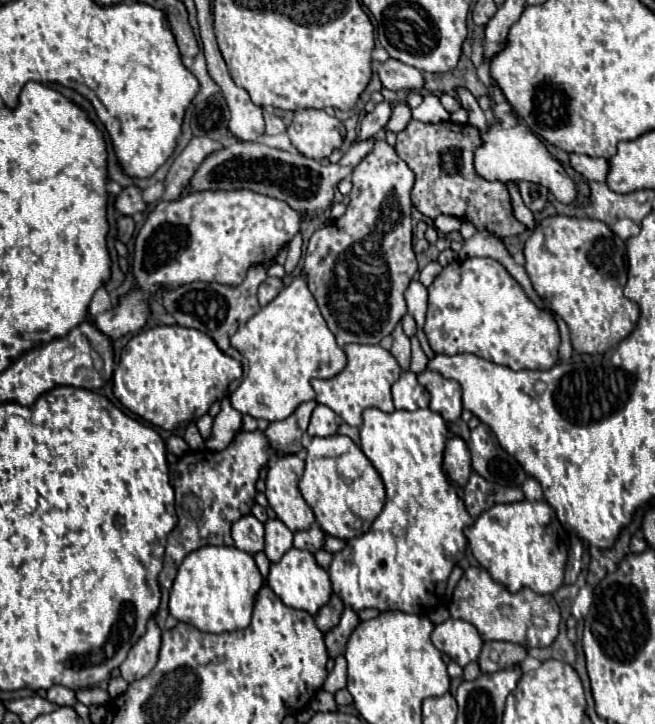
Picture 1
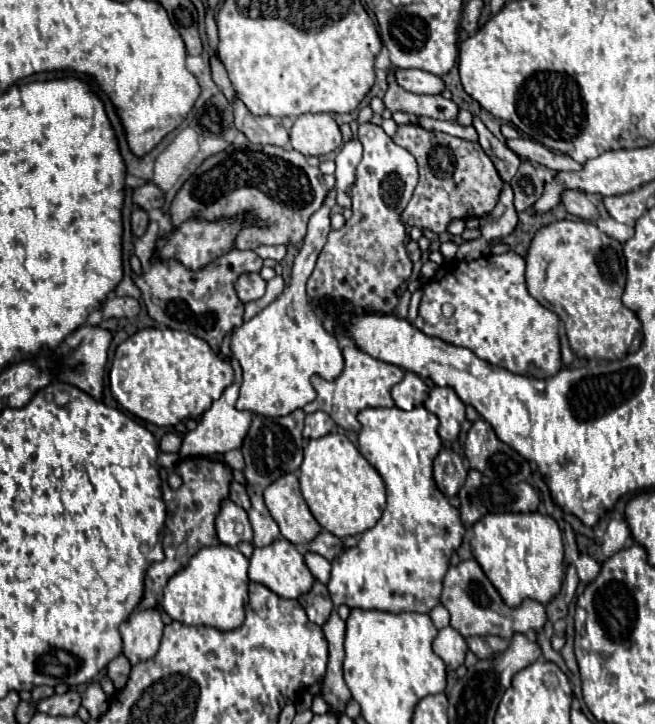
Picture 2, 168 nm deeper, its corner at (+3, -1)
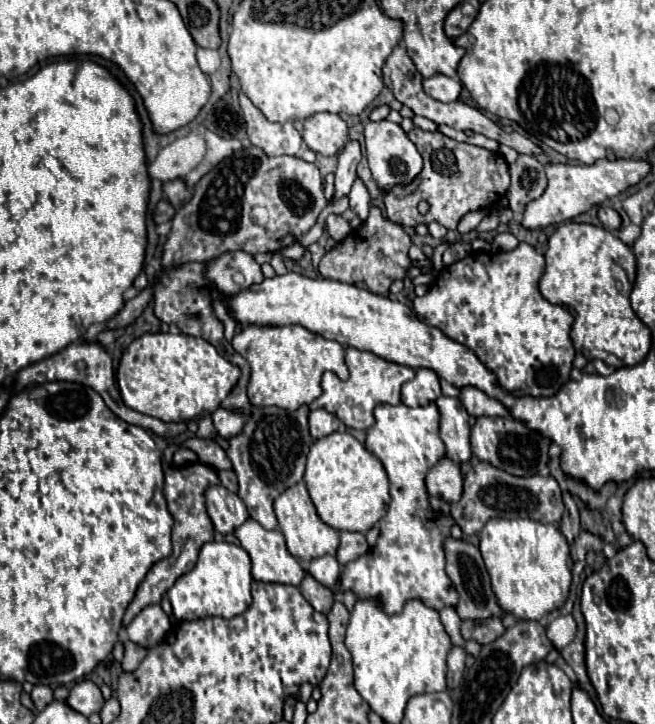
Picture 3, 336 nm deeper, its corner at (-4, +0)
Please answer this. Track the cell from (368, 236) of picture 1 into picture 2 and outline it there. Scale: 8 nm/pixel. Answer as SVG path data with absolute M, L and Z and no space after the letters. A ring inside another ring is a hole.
M359 124L357 138L363 144L363 158L357 166L357 182L351 190L353 200L353 216L345 222L341 230L329 232L327 244L321 250L315 270L307 280L307 294L309 298L323 298L331 296L339 302L343 302L345 312L363 312L363 310L375 310L375 312L393 312L397 306L397 294L395 290L411 276L411 260L405 250L405 228L399 220L401 212L405 210L415 186L417 186L417 160L411 152L397 146L381 126L377 124Z

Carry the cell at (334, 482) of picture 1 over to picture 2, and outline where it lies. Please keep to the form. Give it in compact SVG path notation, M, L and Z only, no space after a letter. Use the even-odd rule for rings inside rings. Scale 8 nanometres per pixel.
M327 434L309 440L299 472L303 498L315 520L327 532L339 538L357 536L373 528L381 518L385 508L385 482L345 434Z

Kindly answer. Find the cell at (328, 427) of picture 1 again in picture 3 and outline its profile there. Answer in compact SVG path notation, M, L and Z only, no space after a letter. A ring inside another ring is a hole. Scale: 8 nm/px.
M324 409L310 411L310 435L312 435L312 439L320 439L320 437L326 437L326 435L338 431L338 425L340 425L340 419L334 417L332 413L328 413Z

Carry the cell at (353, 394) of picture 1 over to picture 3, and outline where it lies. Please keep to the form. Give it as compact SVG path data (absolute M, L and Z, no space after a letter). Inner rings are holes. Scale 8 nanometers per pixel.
M354 347L346 349L346 365L350 369L350 377L346 381L340 381L338 377L322 377L322 395L310 403L310 409L324 407L328 413L334 413L346 427L352 429L370 429L374 425L372 409L380 403L398 405L402 383L414 377L414 369L390 363L376 357L374 353L358 351Z

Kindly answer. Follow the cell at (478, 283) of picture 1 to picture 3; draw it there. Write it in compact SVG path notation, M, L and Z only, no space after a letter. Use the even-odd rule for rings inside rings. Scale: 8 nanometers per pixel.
M520 243L514 251L508 253L470 253L468 257L440 271L428 293L414 299L414 311L426 325L442 329L442 333L446 333L450 339L472 349L480 361L496 373L500 385L510 393L550 397L570 379L576 353L570 339L570 325L574 317L566 307L554 305L540 295L538 281L542 273L544 257L528 243Z

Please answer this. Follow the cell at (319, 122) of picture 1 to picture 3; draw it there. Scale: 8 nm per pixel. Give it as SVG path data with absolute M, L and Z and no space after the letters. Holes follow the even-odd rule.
M316 113L304 121L302 139L314 153L336 155L348 141L348 127L336 113Z

